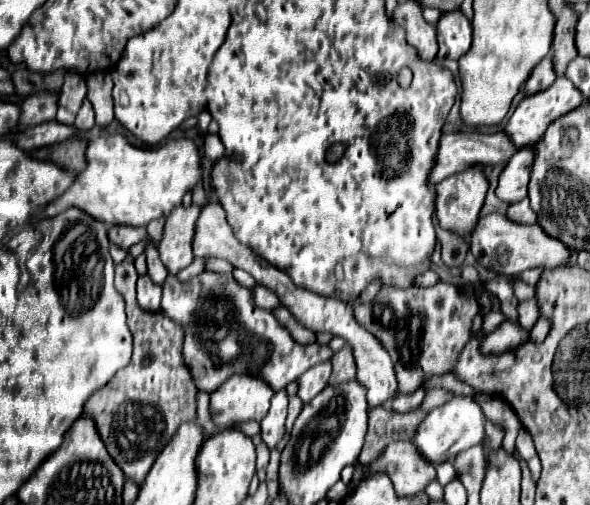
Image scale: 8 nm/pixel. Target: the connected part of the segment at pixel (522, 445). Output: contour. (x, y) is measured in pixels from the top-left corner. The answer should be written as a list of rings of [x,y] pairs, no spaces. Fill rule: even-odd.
[[[520,428],[518,438],[516,438],[516,448],[518,448],[518,452],[520,452],[520,456],[522,456],[524,460],[530,460],[532,456],[536,456],[532,438],[530,438],[530,434],[526,432],[526,428]]]

